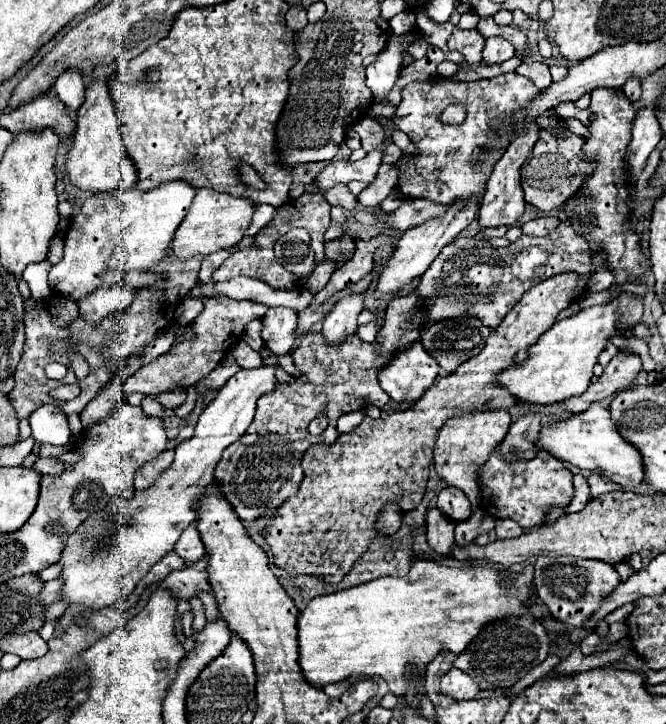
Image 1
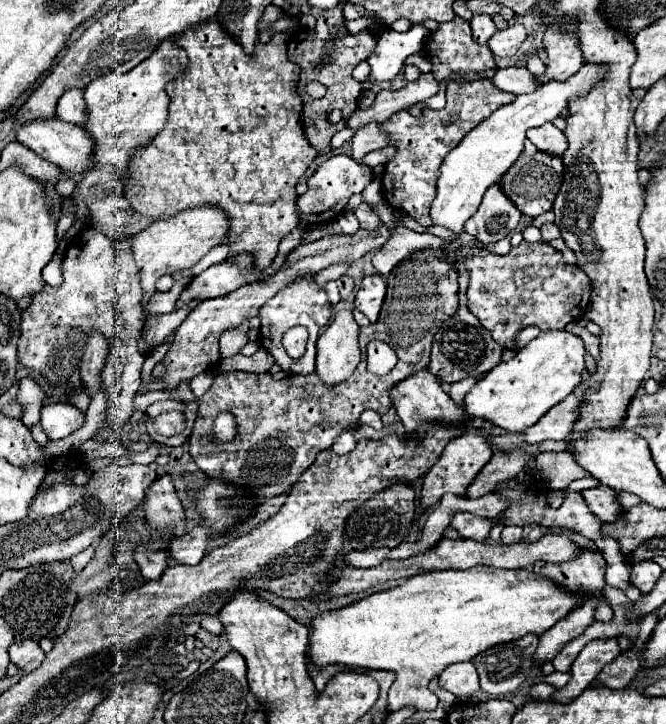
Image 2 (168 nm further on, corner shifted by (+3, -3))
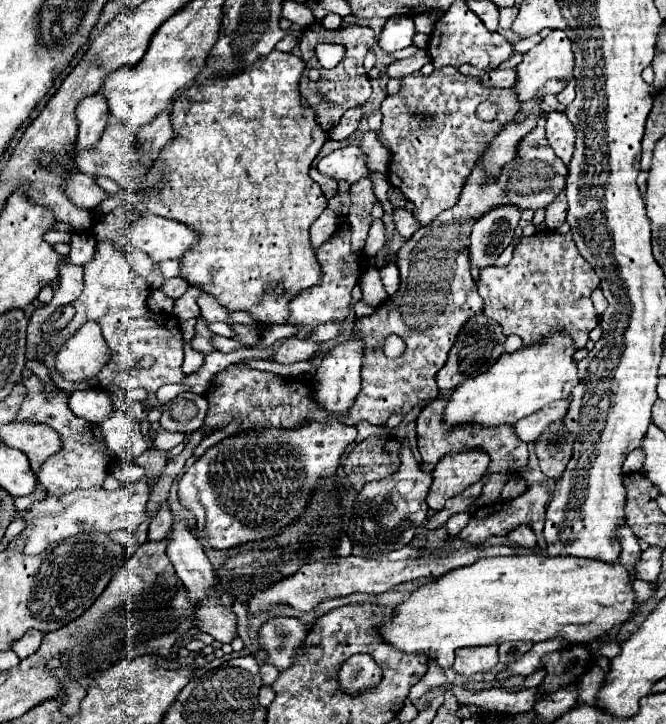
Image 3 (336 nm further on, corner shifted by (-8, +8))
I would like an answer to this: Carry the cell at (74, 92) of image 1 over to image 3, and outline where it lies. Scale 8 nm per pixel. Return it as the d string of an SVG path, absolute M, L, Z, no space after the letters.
M96 94L96 96L88 96L84 100L80 100L78 110L76 110L76 118L80 124L80 132L78 132L78 148L90 150L94 148L94 144L100 140L104 128L108 126L108 104L106 98Z

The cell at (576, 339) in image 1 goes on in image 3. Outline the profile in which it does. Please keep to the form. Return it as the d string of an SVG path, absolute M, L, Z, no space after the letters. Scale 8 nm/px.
M552 336L540 346L520 348L514 354L502 354L484 374L470 378L454 388L444 408L442 420L452 430L460 424L480 424L484 428L514 424L516 420L530 416L554 400L568 398L572 388L580 382L574 362L574 348L568 336Z

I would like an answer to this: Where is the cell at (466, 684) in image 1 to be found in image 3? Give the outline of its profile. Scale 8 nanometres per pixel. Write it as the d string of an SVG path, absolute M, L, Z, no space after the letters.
M498 644L494 646L470 646L470 648L458 648L456 660L454 660L454 672L464 676L484 674L494 670L498 664Z

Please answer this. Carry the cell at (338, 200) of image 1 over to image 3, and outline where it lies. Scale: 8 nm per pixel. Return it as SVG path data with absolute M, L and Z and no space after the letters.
M400 208L400 210L394 212L394 222L396 222L396 232L400 236L404 236L406 240L420 228L420 222L414 218L414 214L408 212L408 210L404 210L404 208Z

